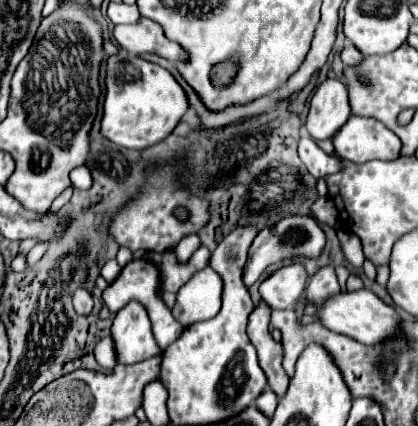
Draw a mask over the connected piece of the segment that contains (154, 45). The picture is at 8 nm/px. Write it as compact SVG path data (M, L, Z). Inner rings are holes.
M144 16L136 24L114 26L112 34L118 40L118 44L128 52L134 52L134 54L154 52L170 62L178 62L180 58L184 58L182 62L188 60L186 54L182 52L182 48L164 36L162 26Z

